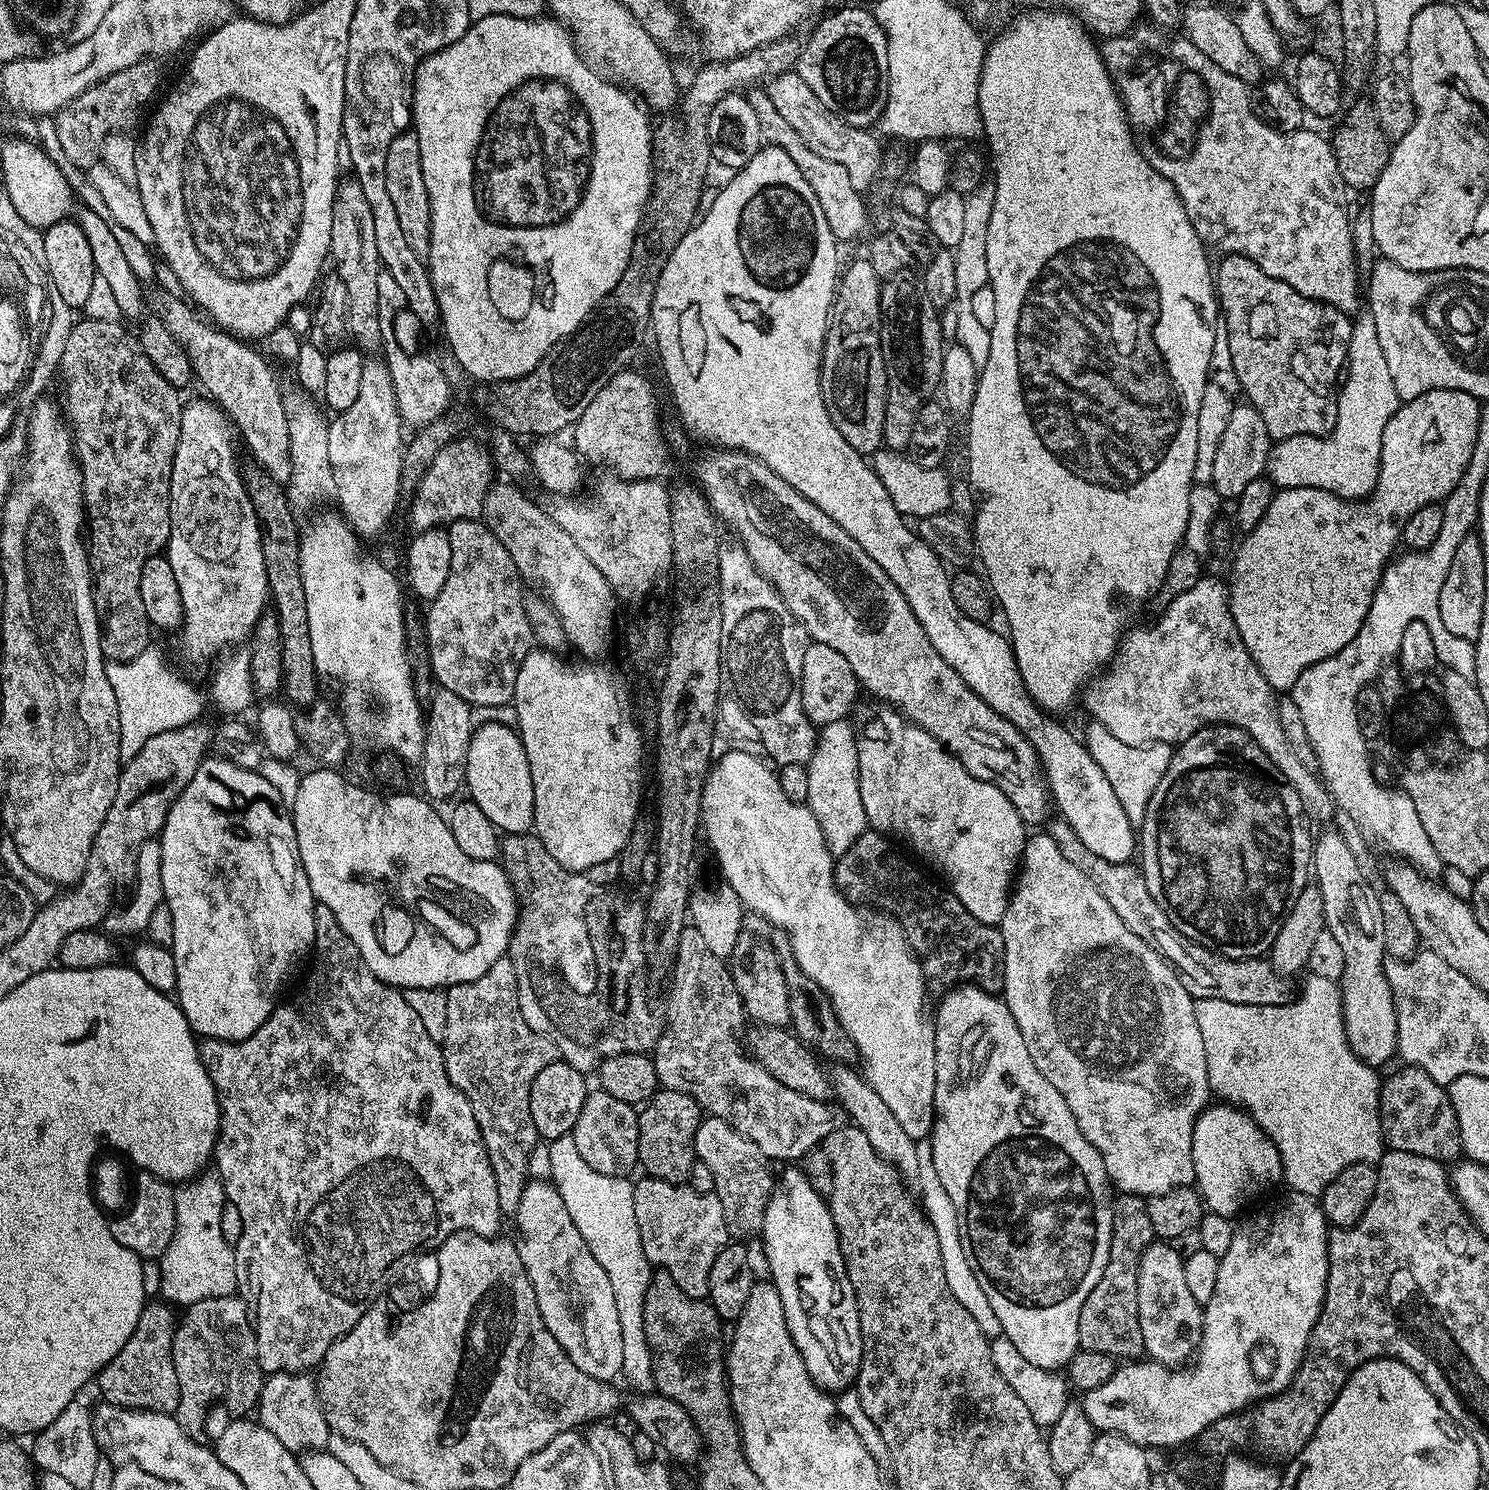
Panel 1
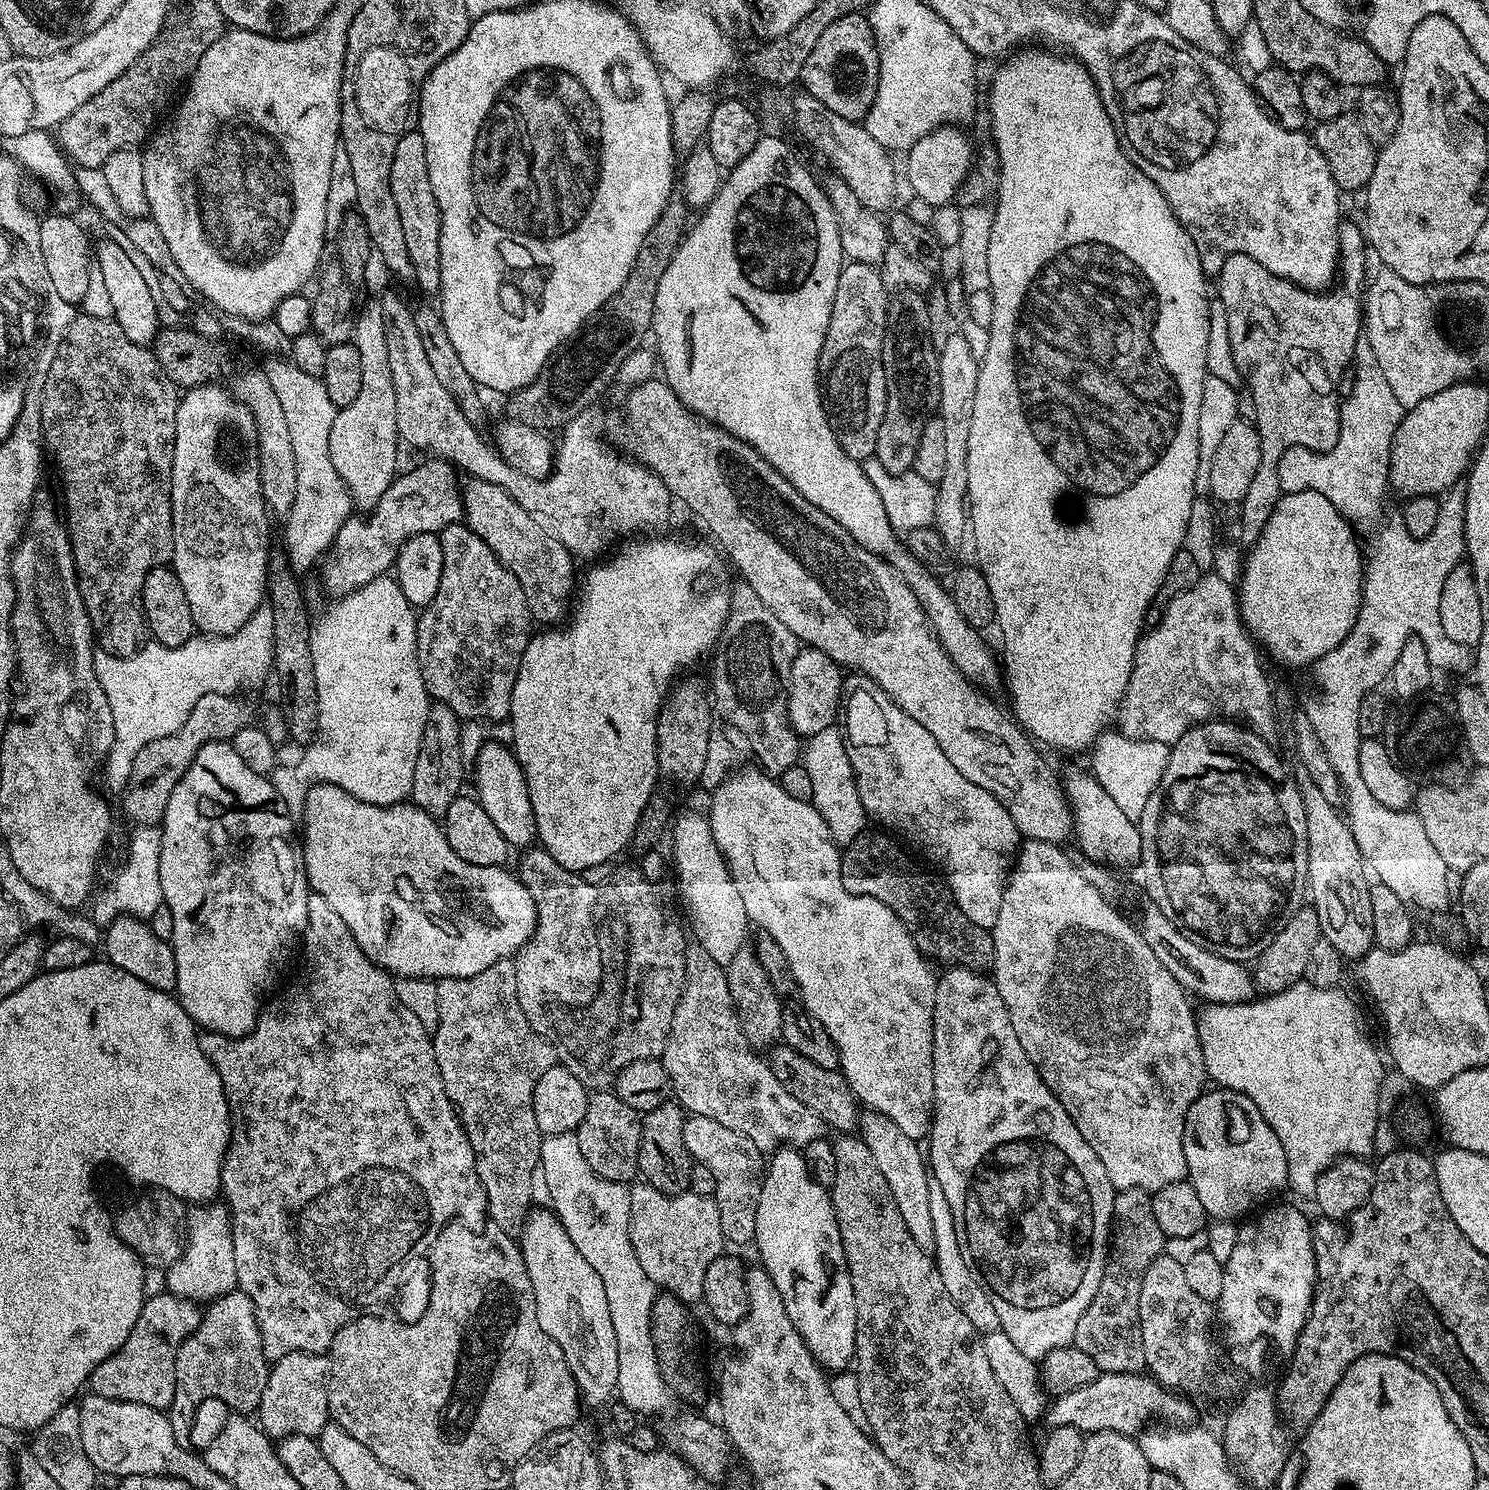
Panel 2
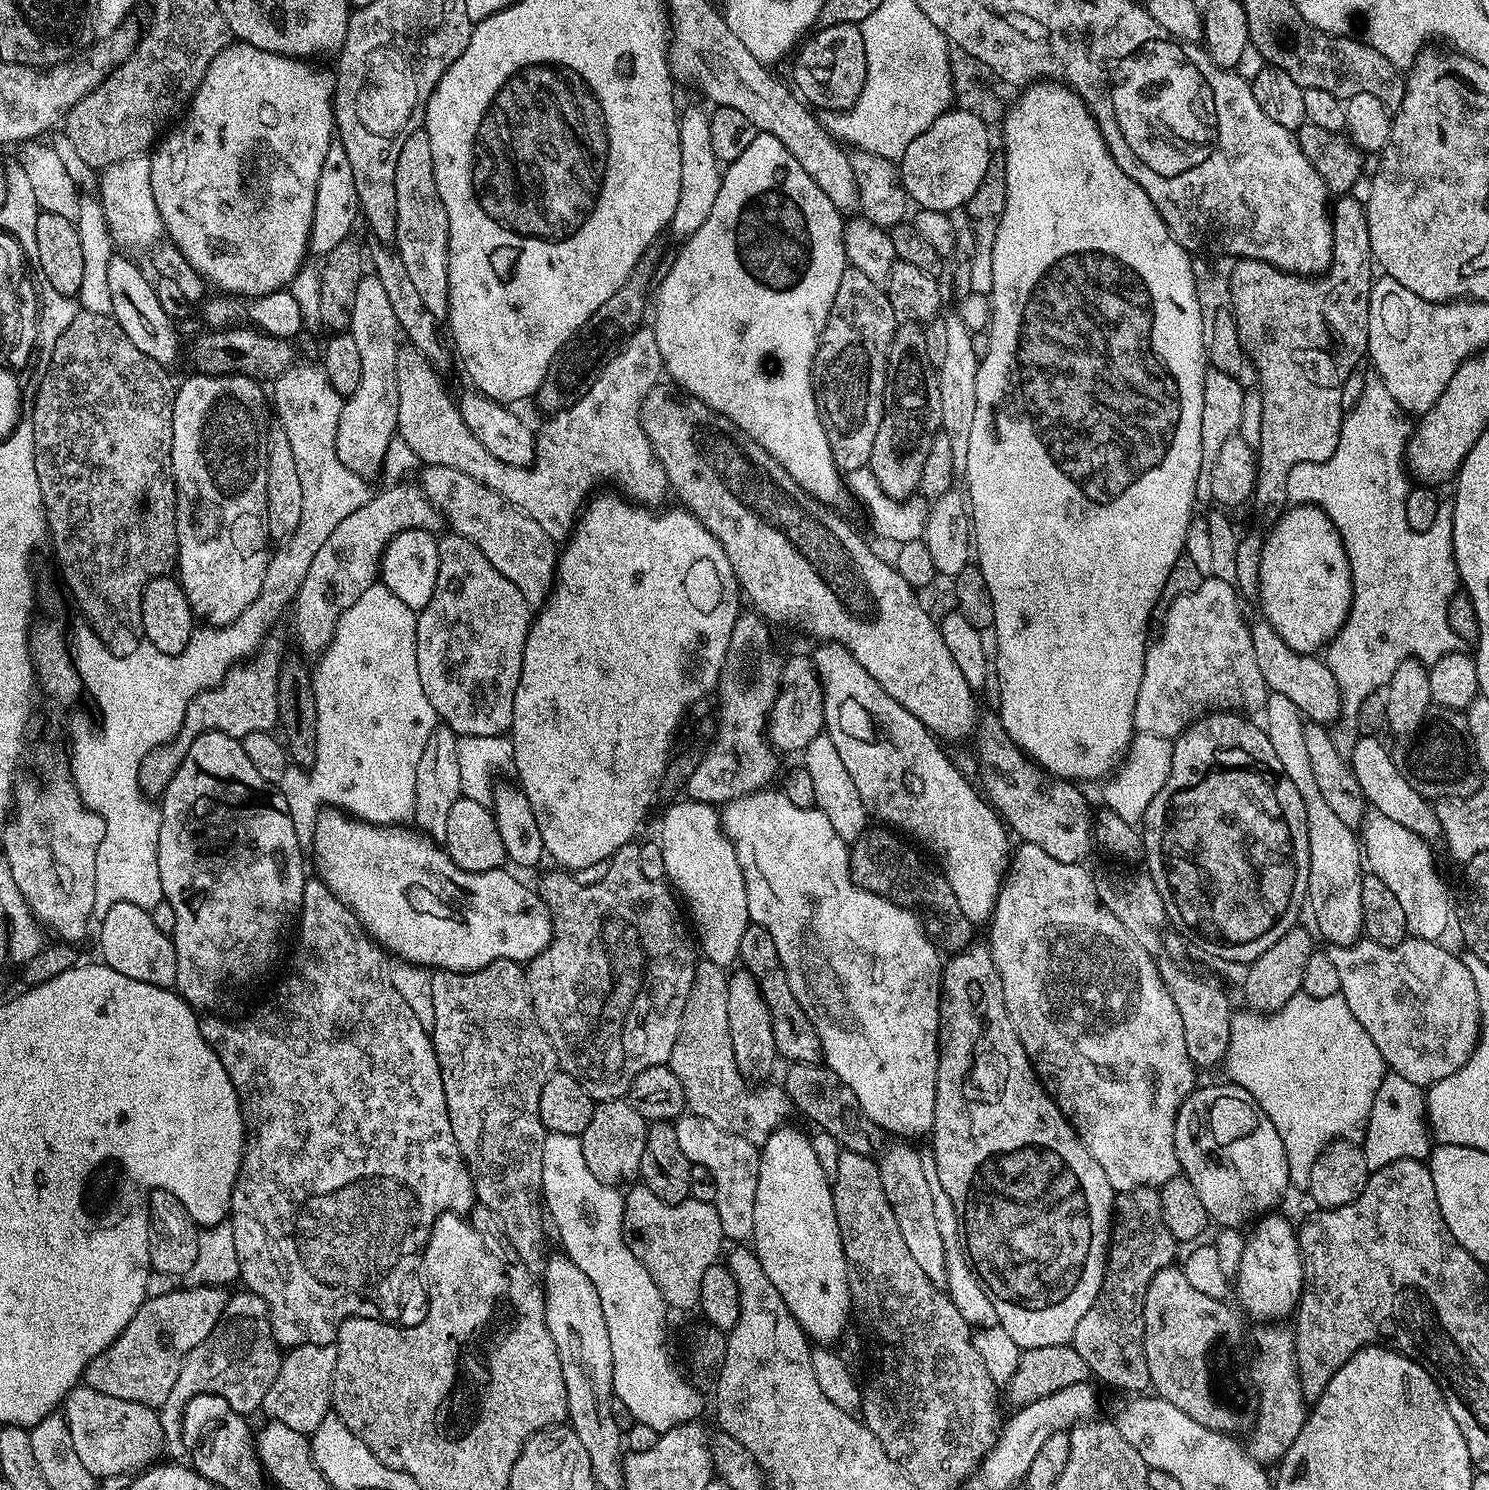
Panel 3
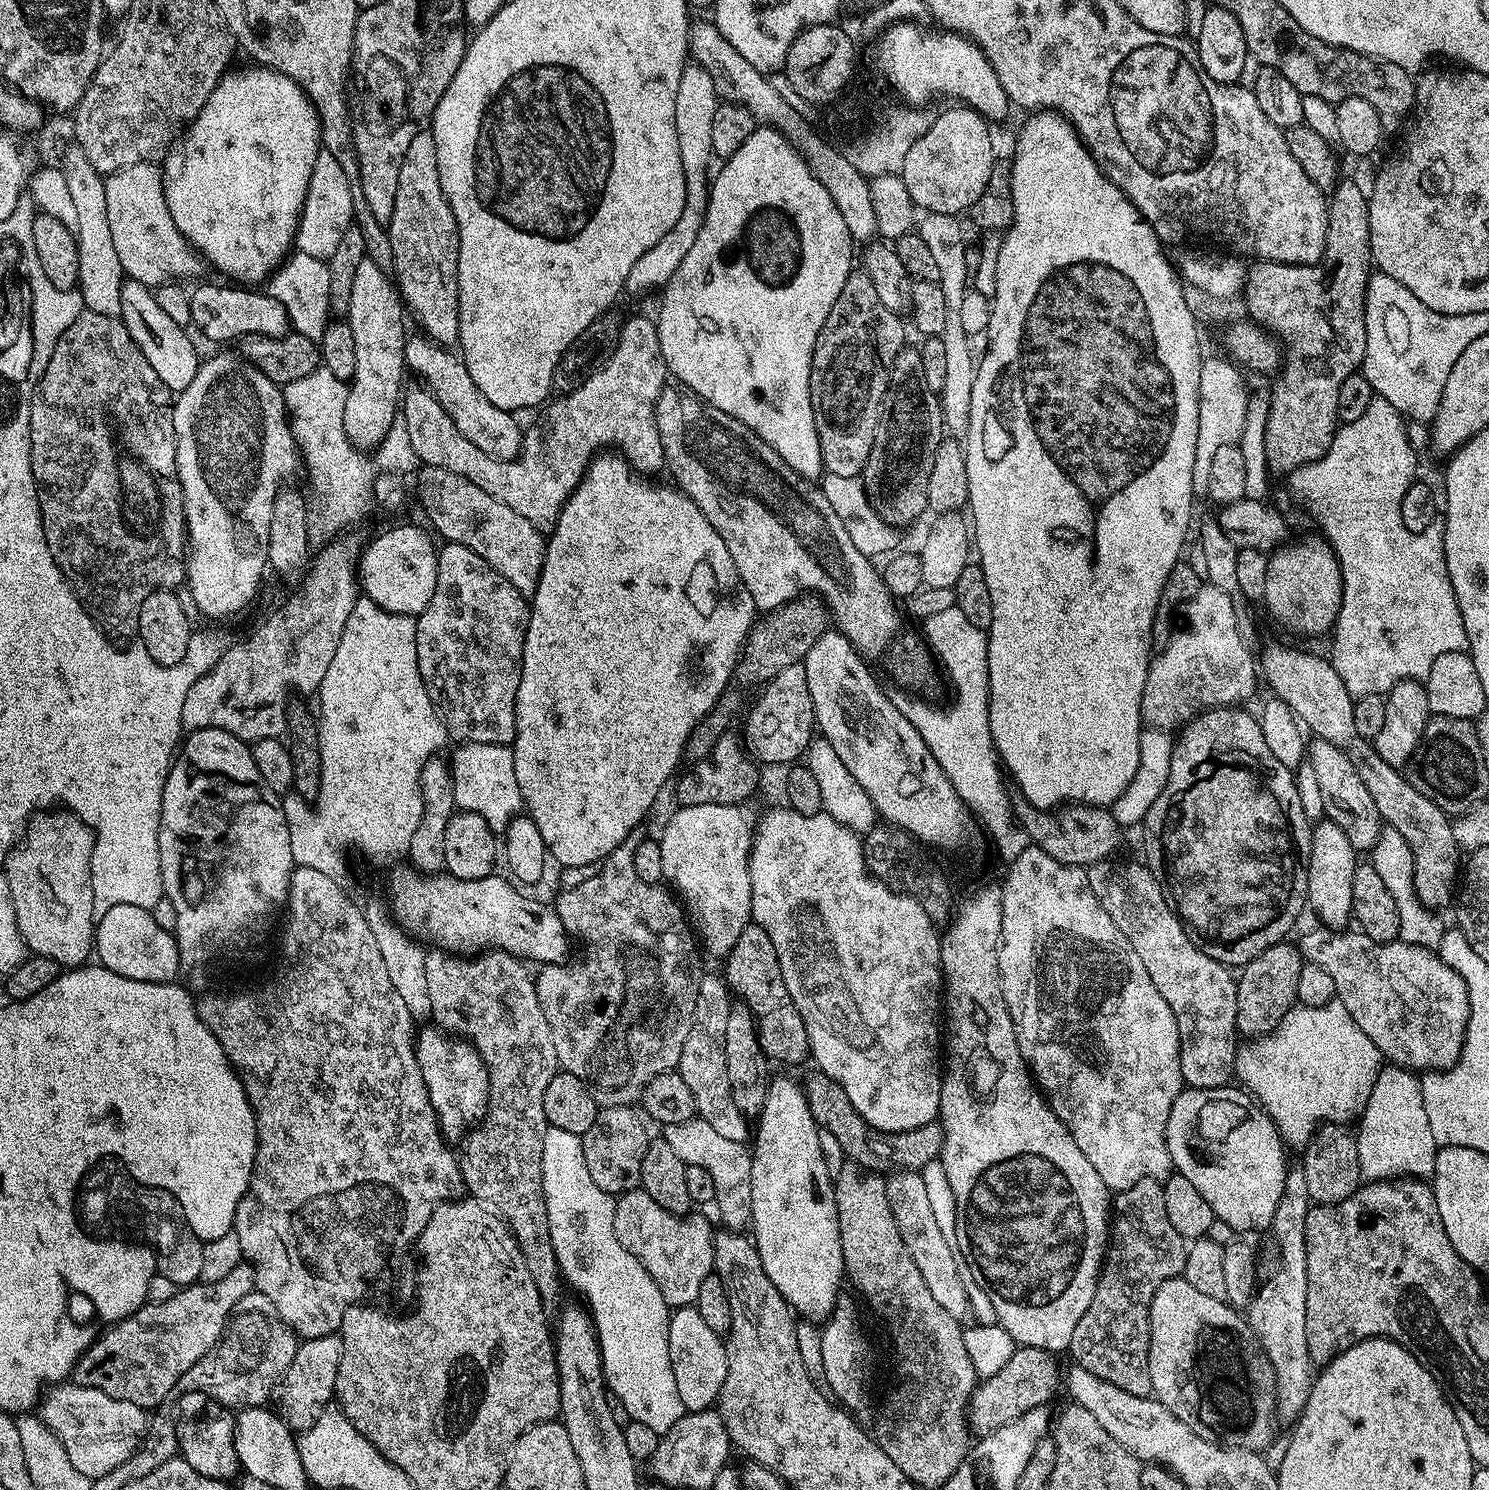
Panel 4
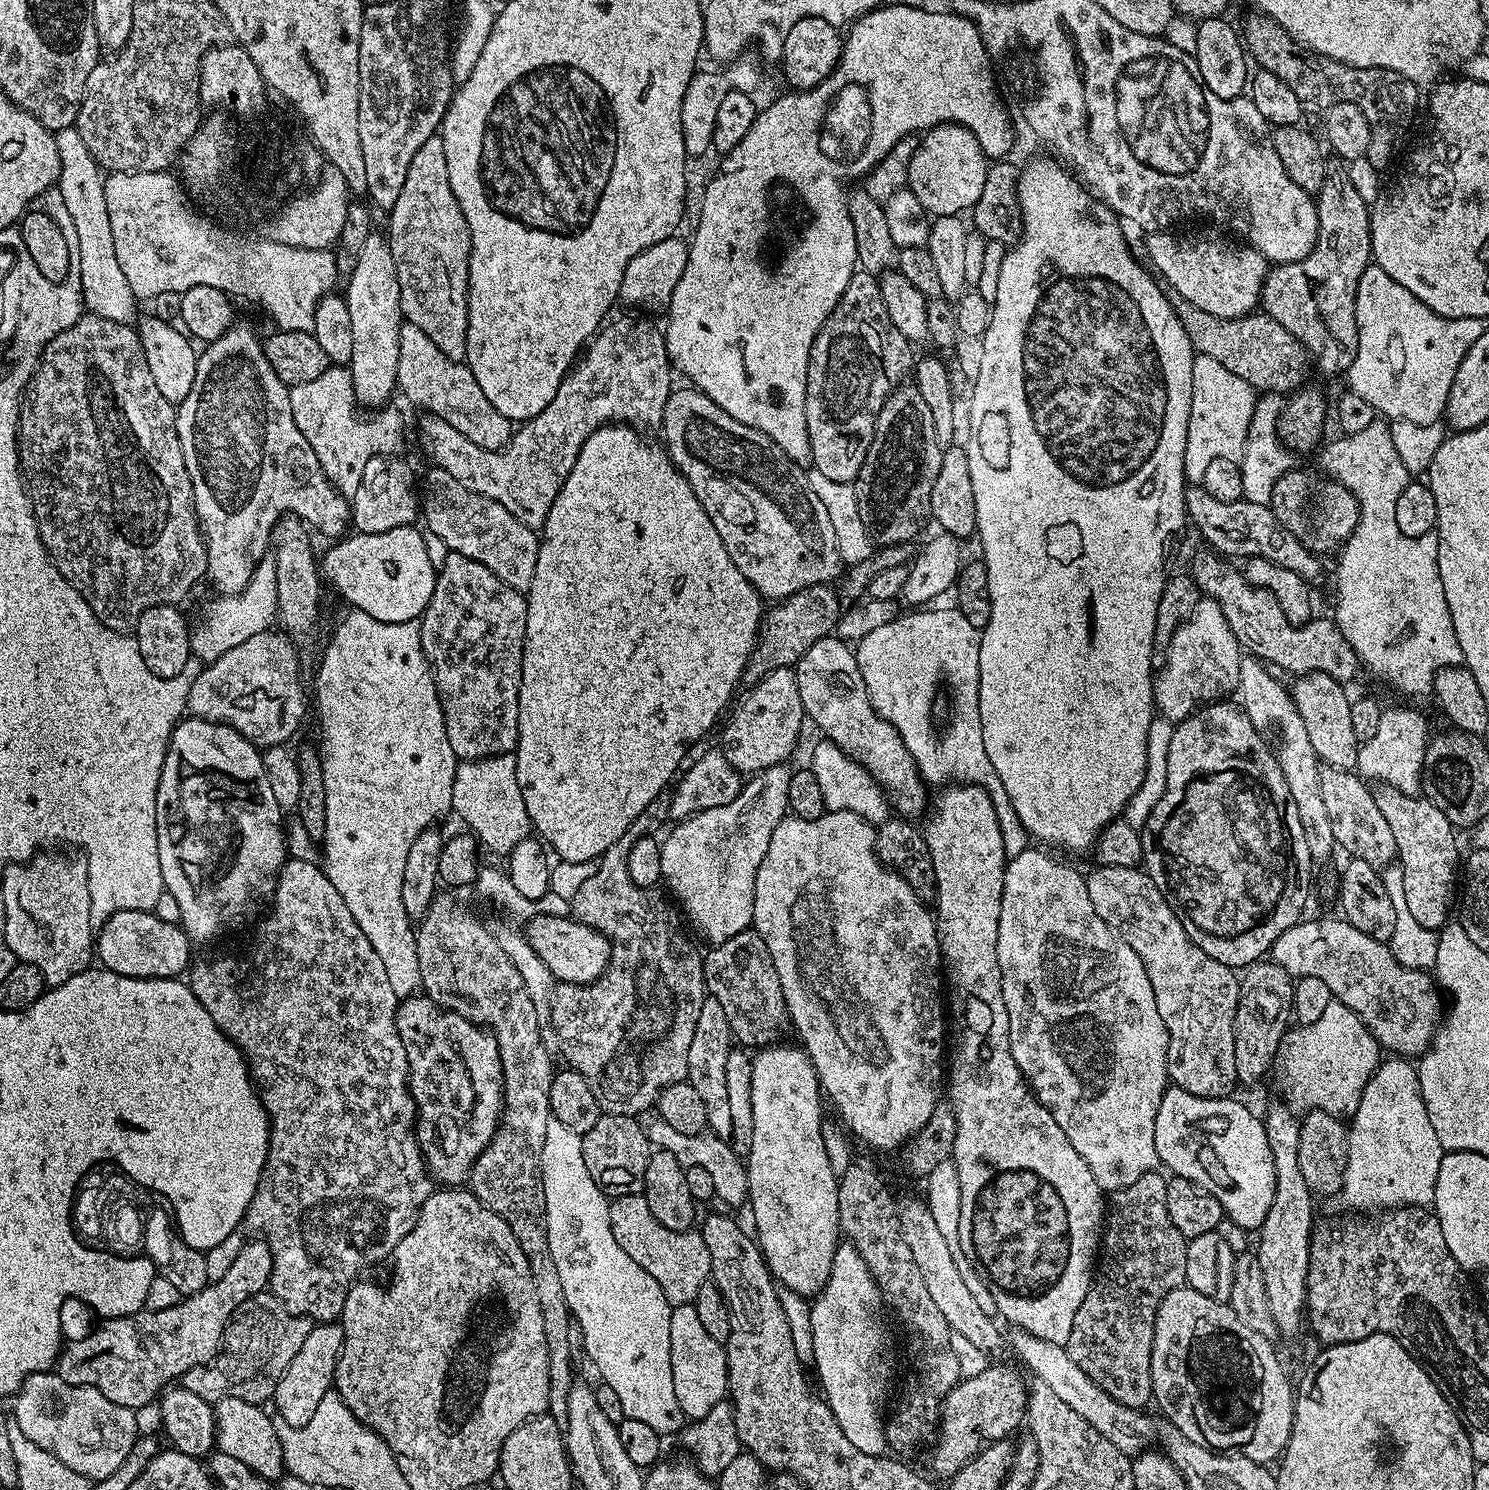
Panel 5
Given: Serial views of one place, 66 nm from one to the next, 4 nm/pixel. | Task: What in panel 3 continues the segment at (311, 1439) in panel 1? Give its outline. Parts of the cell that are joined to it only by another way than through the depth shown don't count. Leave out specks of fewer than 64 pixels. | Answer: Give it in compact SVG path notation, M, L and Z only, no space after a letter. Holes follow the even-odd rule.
M335 1343L314 1346L298 1346L287 1349L283 1353L278 1370L278 1378L274 1378L274 1386L266 1390L266 1398L262 1409L268 1420L282 1422L282 1426L290 1426L290 1430L298 1430L305 1434L316 1431L316 1427L330 1414L332 1406L332 1379L336 1369Z

